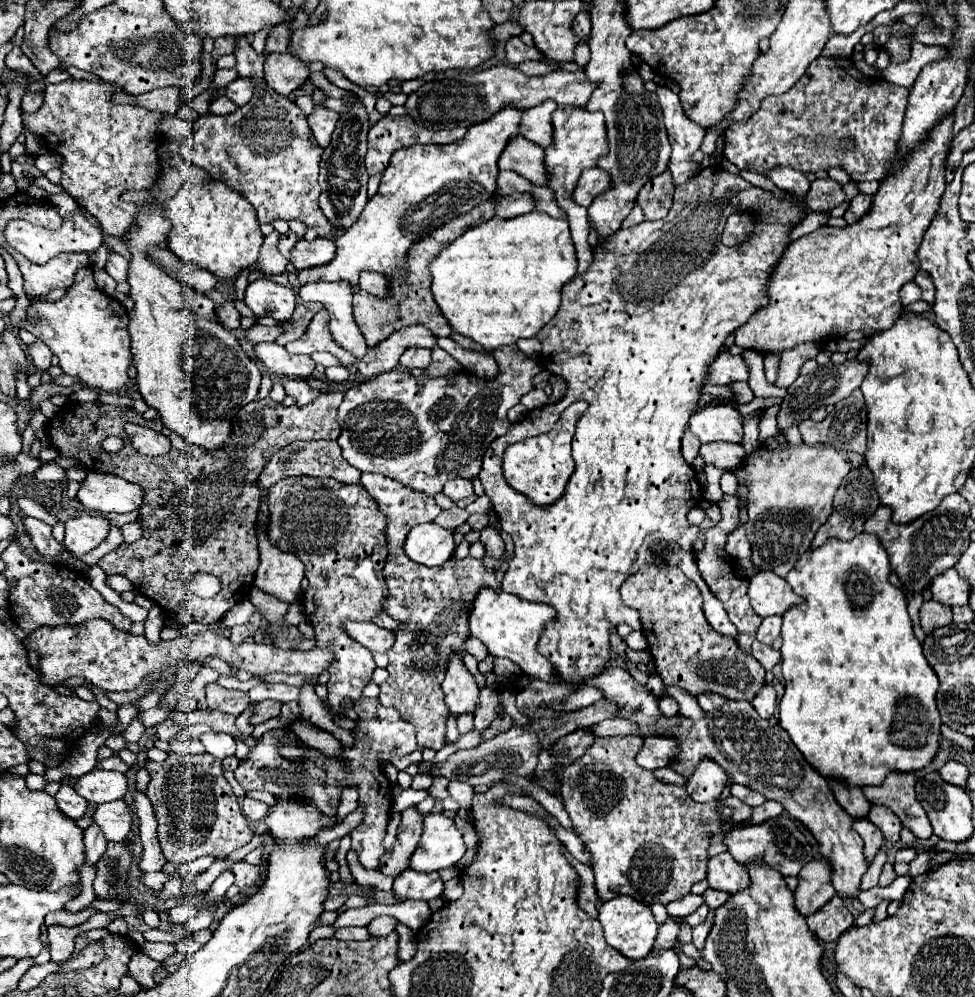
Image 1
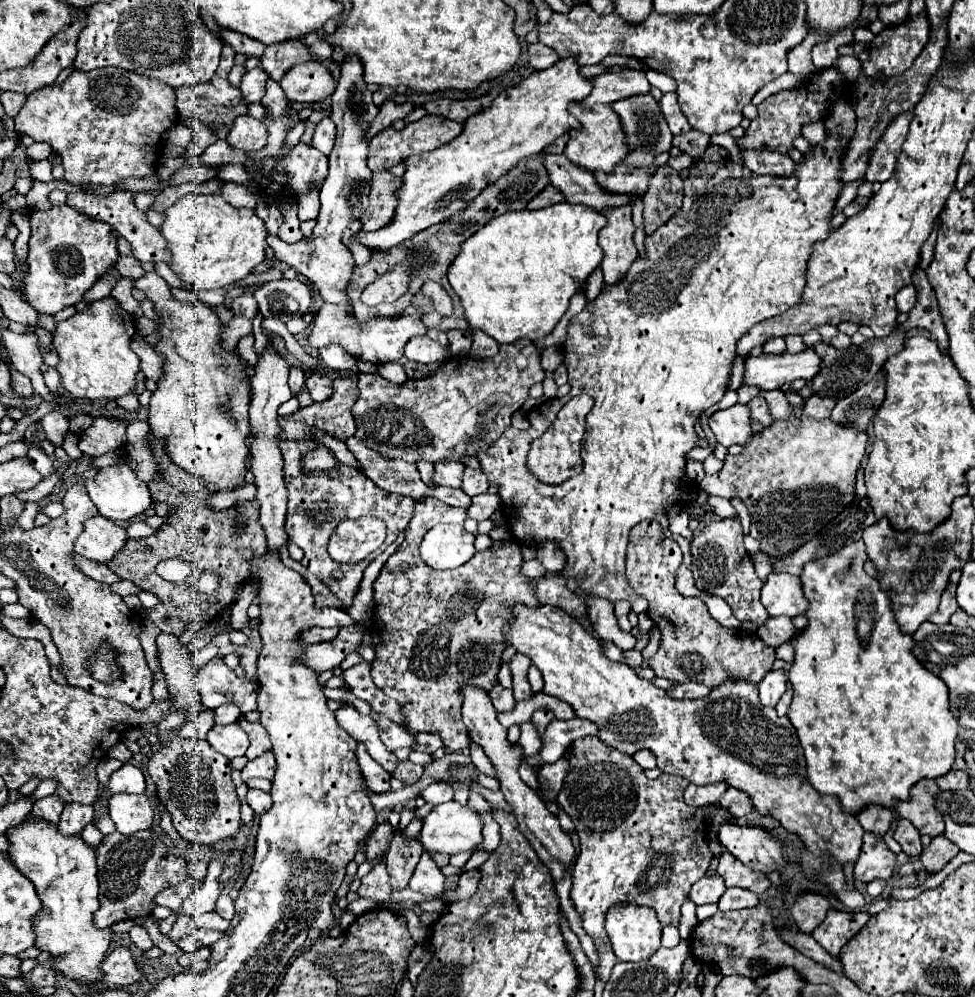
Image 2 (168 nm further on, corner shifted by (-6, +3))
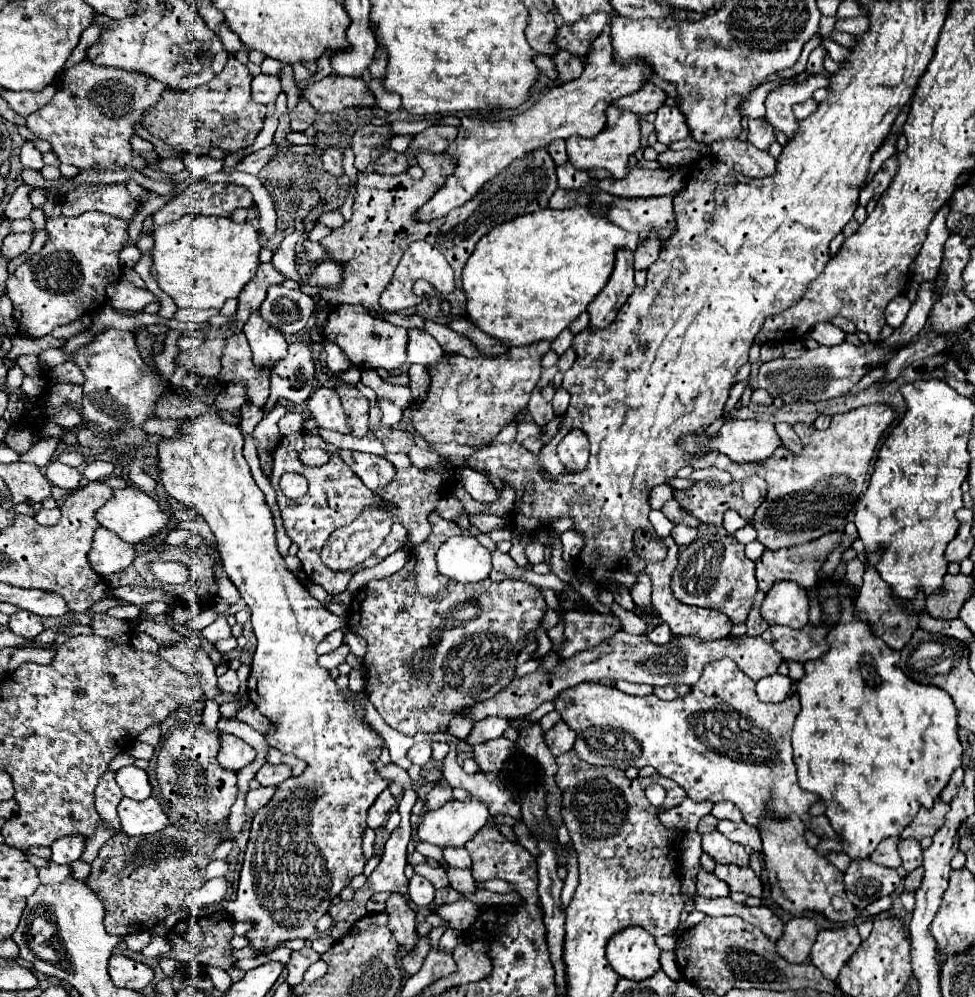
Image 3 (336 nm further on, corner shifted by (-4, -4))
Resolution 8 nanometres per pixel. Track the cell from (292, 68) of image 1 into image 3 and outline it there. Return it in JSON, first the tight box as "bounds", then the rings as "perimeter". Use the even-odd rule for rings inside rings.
{"bounds":[300,74,374,112],"perimeter":[[[330,74],[302,88],[300,100],[310,102],[312,108],[318,112],[336,112],[342,108],[350,108],[352,104],[374,106],[372,96],[362,80],[348,80],[336,74]]]}

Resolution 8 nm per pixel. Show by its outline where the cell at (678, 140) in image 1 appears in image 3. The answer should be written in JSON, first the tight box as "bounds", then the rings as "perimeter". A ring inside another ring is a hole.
{"bounds":[654,106,688,144],"perimeter":[[[672,106],[658,108],[658,116],[656,116],[654,126],[658,132],[658,142],[664,142],[664,144],[684,140],[688,136],[688,126],[686,126],[684,114]]]}

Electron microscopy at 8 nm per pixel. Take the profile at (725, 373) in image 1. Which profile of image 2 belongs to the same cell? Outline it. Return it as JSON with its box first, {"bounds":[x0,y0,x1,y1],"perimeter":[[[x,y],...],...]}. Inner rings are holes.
{"bounds":[744,349,822,391],"perimeter":[[[806,349],[800,353],[780,353],[780,355],[758,355],[744,359],[744,385],[756,385],[760,389],[772,391],[796,379],[812,381],[818,375],[822,359],[816,351]]]}

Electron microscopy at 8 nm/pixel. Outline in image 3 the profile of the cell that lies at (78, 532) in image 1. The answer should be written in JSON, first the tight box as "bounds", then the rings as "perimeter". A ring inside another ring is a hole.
{"bounds":[88,526,136,576],"perimeter":[[[98,526],[98,530],[94,532],[94,538],[92,538],[92,548],[88,552],[90,568],[96,574],[108,576],[108,574],[120,572],[132,564],[134,556],[136,556],[136,552],[134,552],[132,544],[120,540],[114,532]]]}

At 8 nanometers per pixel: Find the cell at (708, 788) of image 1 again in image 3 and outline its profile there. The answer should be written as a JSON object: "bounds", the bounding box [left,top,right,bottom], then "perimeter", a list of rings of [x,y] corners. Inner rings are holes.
{"bounds":[660,798,712,832],"perimeter":[[[684,798],[682,804],[678,804],[676,808],[670,808],[666,812],[660,812],[660,820],[672,828],[680,828],[684,832],[692,832],[696,830],[696,824],[702,816],[710,814],[712,810],[712,802],[710,800],[702,800],[702,802],[694,802],[692,798]]]}

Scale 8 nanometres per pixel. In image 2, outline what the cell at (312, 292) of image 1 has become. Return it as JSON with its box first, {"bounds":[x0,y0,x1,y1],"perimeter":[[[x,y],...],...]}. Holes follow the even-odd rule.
{"bounds":[268,57,380,303],"perimeter":[[[344,57],[340,65],[338,87],[332,95],[330,119],[336,123],[336,145],[330,153],[330,169],[320,191],[322,207],[318,215],[318,225],[314,227],[312,237],[302,239],[296,245],[284,243],[278,235],[268,235],[268,245],[274,249],[274,257],[302,273],[308,281],[312,281],[318,287],[322,299],[330,303],[350,301],[346,295],[346,285],[352,277],[354,259],[350,249],[342,243],[342,233],[368,207],[372,171],[366,165],[368,143],[364,141],[364,133],[370,127],[370,121],[378,115],[378,111],[380,109],[374,105],[366,81],[362,81],[362,61],[358,61],[358,57]]]}

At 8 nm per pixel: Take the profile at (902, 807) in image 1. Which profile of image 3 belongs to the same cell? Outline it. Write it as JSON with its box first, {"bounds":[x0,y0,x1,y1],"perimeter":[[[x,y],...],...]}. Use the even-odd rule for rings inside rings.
{"bounds":[900,798,950,840],"perimeter":[[[936,798],[934,806],[930,810],[920,808],[920,812],[916,814],[916,818],[904,828],[904,832],[900,834],[900,838],[922,840],[926,836],[934,836],[942,828],[948,810],[950,810],[950,806],[946,802],[942,802],[942,806],[940,806],[940,798]]]}

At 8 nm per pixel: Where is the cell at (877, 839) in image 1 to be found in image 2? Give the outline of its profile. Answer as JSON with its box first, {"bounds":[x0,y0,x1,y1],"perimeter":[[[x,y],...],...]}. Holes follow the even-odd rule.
{"bounds":[854,833,896,883],"perimeter":[[[864,833],[864,845],[860,857],[854,865],[854,881],[870,883],[874,879],[890,879],[896,871],[896,855],[888,849],[888,845],[872,835]]]}

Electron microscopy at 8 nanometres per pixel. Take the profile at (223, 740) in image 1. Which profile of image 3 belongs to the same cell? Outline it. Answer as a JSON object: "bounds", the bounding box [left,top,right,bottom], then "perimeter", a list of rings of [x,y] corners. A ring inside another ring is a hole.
{"bounds":[218,732,256,772],"perimeter":[[[220,732],[218,762],[222,764],[222,768],[238,772],[244,766],[248,766],[254,758],[256,758],[256,750],[250,744],[246,744],[244,740],[240,740],[240,738],[232,736],[232,734]]]}

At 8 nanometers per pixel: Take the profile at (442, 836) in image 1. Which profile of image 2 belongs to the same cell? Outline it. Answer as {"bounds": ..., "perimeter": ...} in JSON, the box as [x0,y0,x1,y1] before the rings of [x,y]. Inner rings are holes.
{"bounds":[420,801,482,855],"perimeter":[[[448,801],[442,805],[436,805],[424,819],[422,819],[422,831],[420,831],[420,843],[426,851],[438,851],[446,855],[454,855],[460,851],[474,851],[476,845],[482,841],[482,819],[478,811],[458,805],[456,801]]]}

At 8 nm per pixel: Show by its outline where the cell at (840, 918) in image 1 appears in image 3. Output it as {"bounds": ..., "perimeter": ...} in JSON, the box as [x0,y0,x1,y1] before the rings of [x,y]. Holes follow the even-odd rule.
{"bounds":[810,924,860,980],"perimeter":[[[854,924],[834,930],[820,930],[816,944],[812,946],[810,960],[828,980],[836,980],[840,968],[856,952],[860,944],[860,932]]]}

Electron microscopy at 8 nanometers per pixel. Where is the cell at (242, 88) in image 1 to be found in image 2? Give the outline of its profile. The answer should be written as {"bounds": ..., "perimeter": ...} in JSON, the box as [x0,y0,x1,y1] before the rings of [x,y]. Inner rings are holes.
{"bounds":[240,67,268,103],"perimeter":[[[260,67],[250,69],[242,77],[242,83],[240,83],[240,91],[242,91],[244,99],[248,103],[260,103],[266,93],[266,81],[268,81],[268,75]]]}

